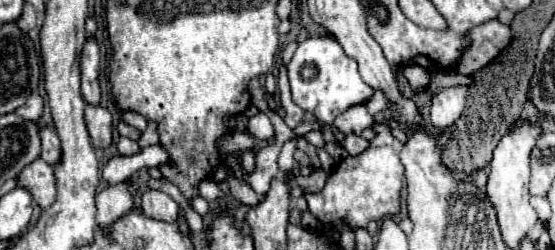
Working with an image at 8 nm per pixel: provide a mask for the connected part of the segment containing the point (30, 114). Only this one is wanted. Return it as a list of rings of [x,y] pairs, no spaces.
[[[32,94],[32,96],[26,100],[26,104],[16,110],[16,114],[22,116],[22,118],[26,118],[26,120],[38,122],[38,120],[42,118],[42,110],[44,110],[44,100],[42,100],[42,96],[40,96],[40,94]]]

